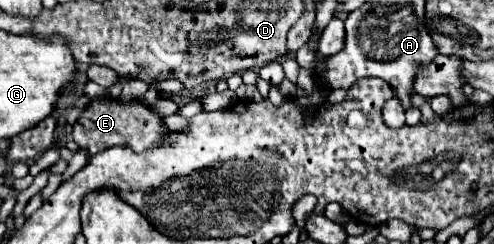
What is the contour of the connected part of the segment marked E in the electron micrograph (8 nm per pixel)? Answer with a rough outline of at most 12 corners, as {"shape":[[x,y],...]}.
{"shape":[[92,99],[72,137],[90,157],[114,145],[142,153],[170,131],[148,105]]}

